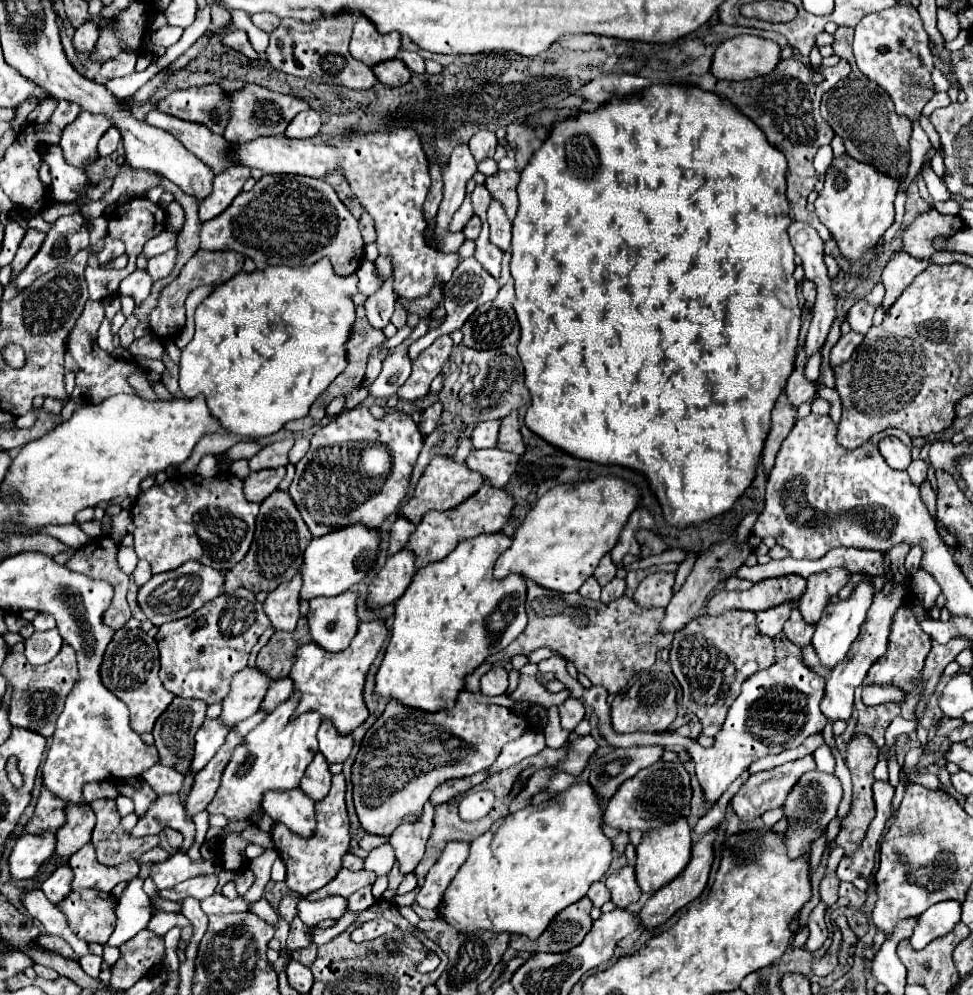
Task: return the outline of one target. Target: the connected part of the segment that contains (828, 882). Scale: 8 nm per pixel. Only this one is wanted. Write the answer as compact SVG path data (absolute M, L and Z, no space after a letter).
M825 873L821 885L819 885L819 893L821 893L821 901L833 905L837 901L837 889L839 889L839 879L835 873Z

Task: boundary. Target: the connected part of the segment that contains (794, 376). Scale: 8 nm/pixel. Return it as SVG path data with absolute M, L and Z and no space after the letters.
M801 347L801 349L799 349L799 355L797 355L795 371L791 373L791 377L789 377L789 381L787 381L787 387L789 387L787 399L789 399L795 407L799 407L801 403L813 399L813 395L815 395L815 385L813 385L813 381L809 381L809 379L805 377L805 373L803 373L803 371L805 371L805 363L807 363L807 355L805 355L805 351L803 351L803 347Z

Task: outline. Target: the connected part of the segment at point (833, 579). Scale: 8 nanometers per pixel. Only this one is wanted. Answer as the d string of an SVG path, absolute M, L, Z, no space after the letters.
M843 567L827 569L821 573L813 573L807 579L807 589L797 603L801 617L805 623L817 623L827 603L847 585L851 573Z

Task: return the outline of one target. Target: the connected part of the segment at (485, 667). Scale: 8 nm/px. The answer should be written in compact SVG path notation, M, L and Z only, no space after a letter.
M484 662L480 665L473 673L469 674L465 683L468 688L473 693L477 693L480 691L480 678L485 675L492 668L492 664Z

